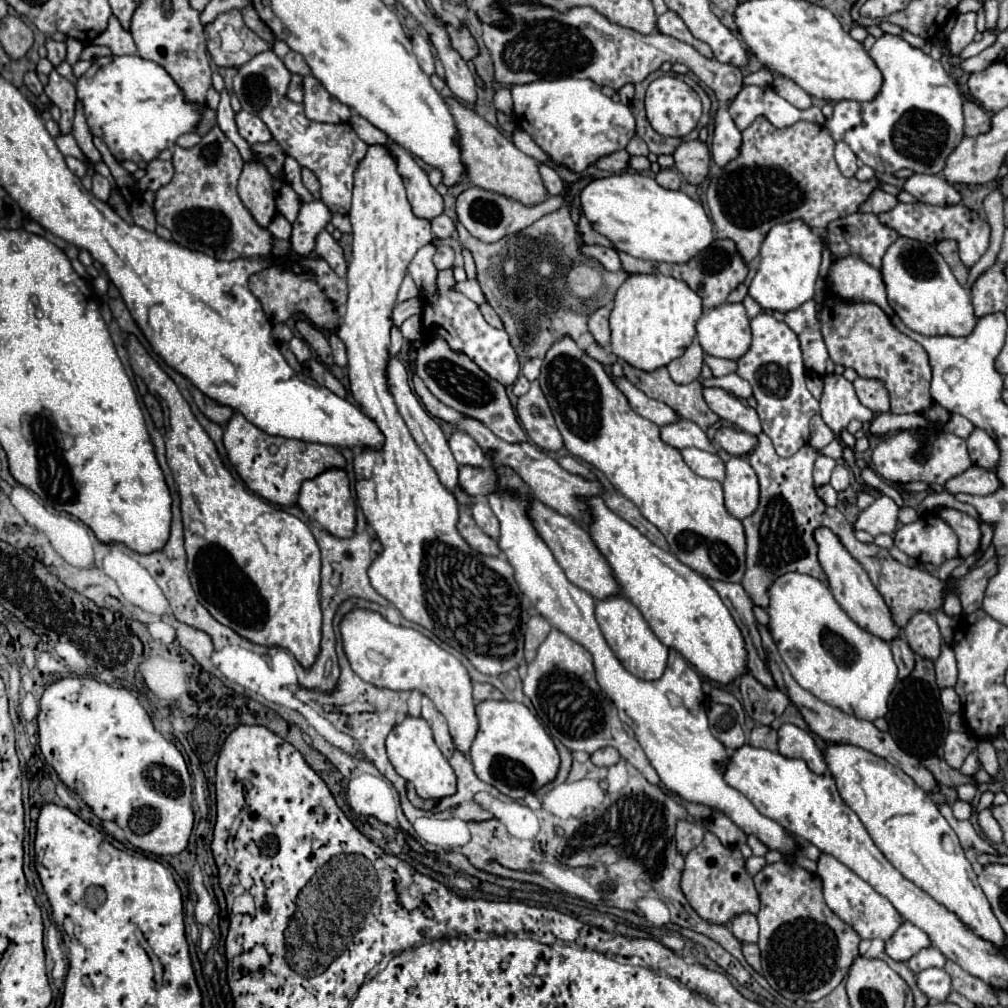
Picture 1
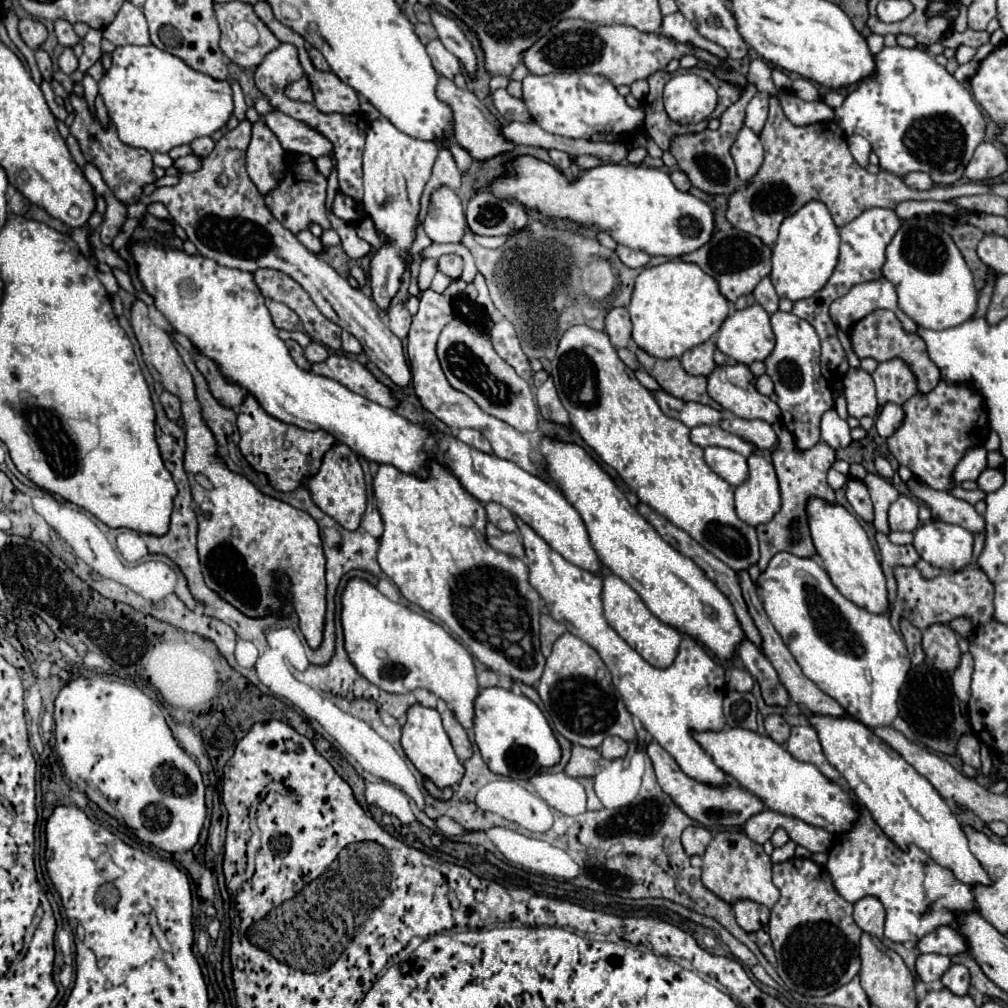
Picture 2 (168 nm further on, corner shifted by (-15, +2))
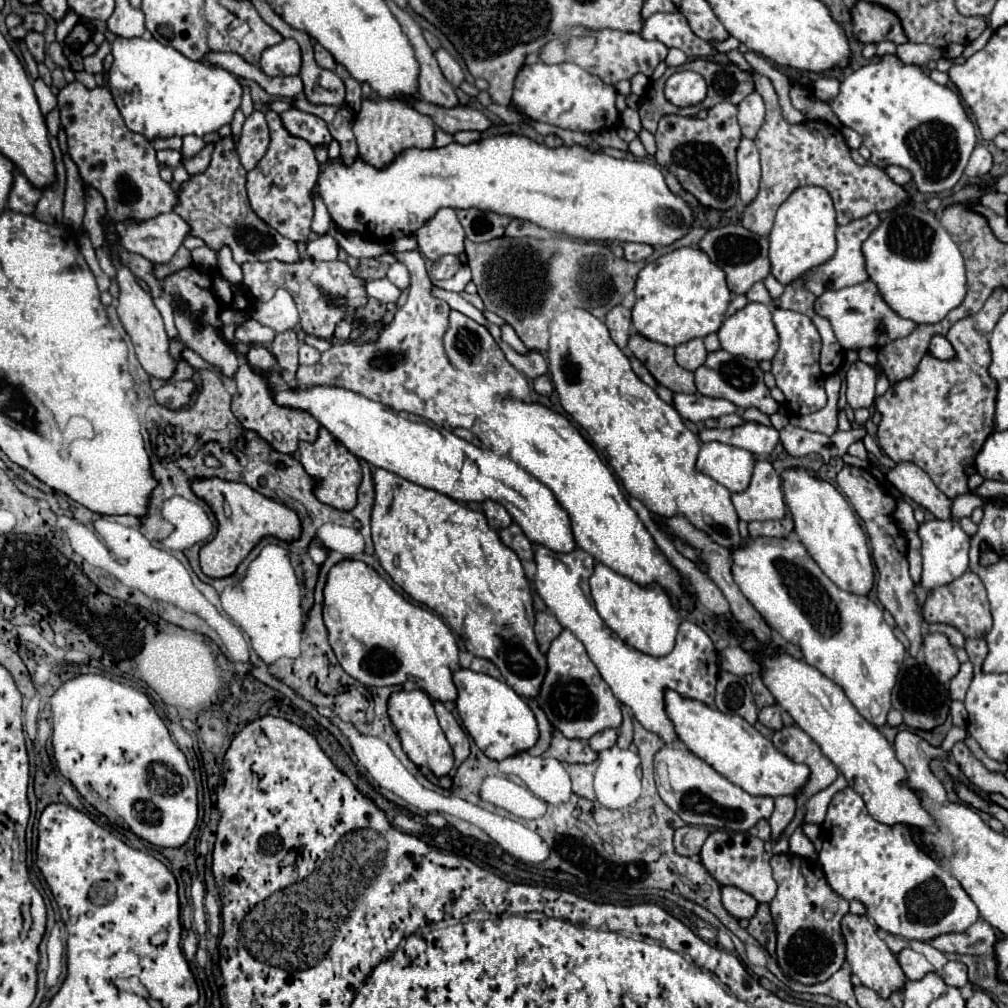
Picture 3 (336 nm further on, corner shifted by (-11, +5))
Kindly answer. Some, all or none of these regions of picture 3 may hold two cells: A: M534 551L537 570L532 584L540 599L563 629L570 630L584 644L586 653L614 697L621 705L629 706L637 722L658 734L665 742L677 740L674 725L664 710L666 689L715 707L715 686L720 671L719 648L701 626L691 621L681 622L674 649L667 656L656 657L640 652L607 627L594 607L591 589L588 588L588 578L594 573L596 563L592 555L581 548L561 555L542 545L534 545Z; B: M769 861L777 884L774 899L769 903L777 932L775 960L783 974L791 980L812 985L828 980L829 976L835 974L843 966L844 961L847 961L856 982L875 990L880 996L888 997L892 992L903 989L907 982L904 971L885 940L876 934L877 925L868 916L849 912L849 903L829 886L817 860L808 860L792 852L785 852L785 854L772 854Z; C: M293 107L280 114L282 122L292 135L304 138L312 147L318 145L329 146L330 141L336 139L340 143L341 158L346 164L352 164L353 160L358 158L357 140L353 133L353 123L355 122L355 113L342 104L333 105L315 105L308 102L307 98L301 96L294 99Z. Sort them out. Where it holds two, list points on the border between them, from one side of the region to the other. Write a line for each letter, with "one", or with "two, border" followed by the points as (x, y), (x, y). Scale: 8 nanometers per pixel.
A: one
B: two, border (848, 910), (840, 921), (846, 960)
C: two, border (293, 107), (295, 106), (303, 111), (317, 115), (327, 126), (332, 138)

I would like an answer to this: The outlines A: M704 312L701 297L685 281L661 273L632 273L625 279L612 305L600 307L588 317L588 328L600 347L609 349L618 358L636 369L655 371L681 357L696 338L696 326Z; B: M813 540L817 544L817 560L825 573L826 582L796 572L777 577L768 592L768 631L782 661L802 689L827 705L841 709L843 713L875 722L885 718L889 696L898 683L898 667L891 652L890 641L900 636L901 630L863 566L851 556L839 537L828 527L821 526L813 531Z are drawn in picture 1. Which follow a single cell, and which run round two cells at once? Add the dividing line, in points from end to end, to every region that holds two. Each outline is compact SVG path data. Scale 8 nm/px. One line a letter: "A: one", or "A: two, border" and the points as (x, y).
A: two, border (611, 305), (608, 319), (610, 328), (609, 348)
B: two, border (826, 582), (825, 584), (834, 600), (852, 620), (872, 634), (880, 636), (889, 642)

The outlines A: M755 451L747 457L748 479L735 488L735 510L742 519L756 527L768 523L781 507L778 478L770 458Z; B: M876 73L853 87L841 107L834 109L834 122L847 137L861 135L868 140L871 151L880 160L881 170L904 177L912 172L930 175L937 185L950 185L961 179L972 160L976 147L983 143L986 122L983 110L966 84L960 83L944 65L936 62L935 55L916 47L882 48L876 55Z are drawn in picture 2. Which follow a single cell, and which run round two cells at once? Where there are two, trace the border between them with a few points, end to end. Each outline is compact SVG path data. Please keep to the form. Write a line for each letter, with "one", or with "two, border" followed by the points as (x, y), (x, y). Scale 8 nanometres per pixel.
A: one
B: one

